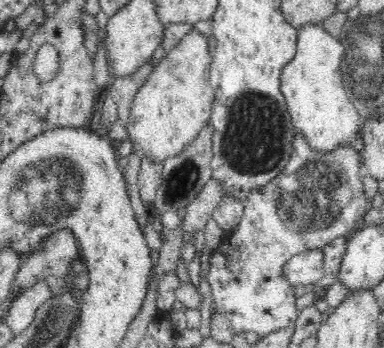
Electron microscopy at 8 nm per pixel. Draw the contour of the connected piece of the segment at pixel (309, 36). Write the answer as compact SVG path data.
M303 25L298 30L295 57L283 65L281 92L287 102L287 111L294 128L302 133L306 142L317 151L329 152L349 145L357 139L363 116L354 107L344 88L342 57L344 45L317 25Z

